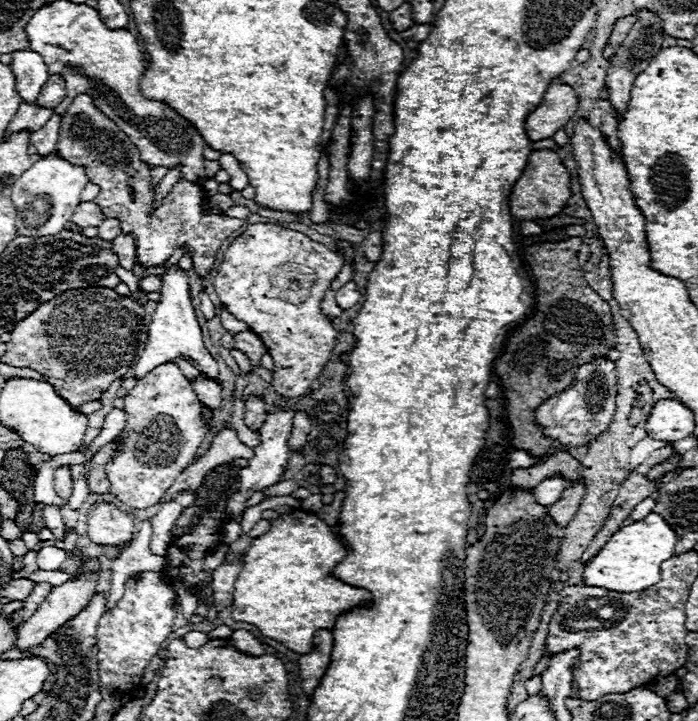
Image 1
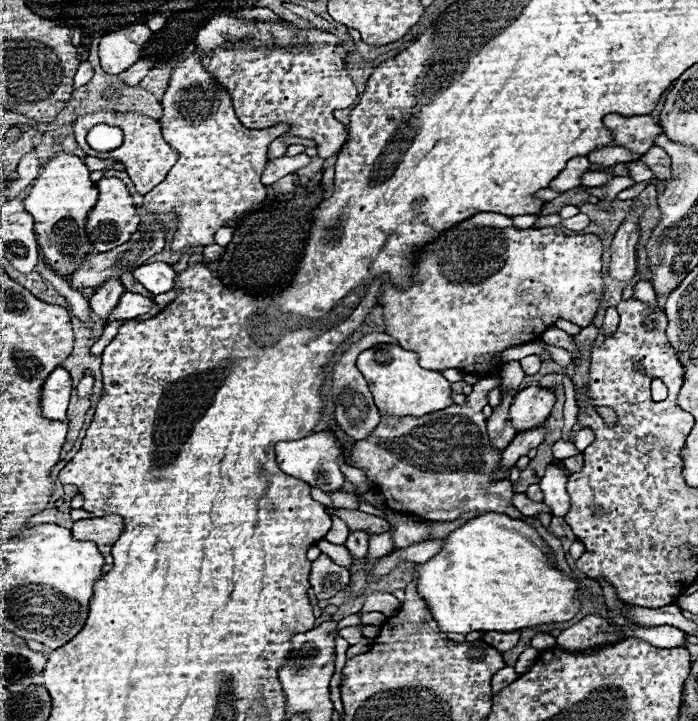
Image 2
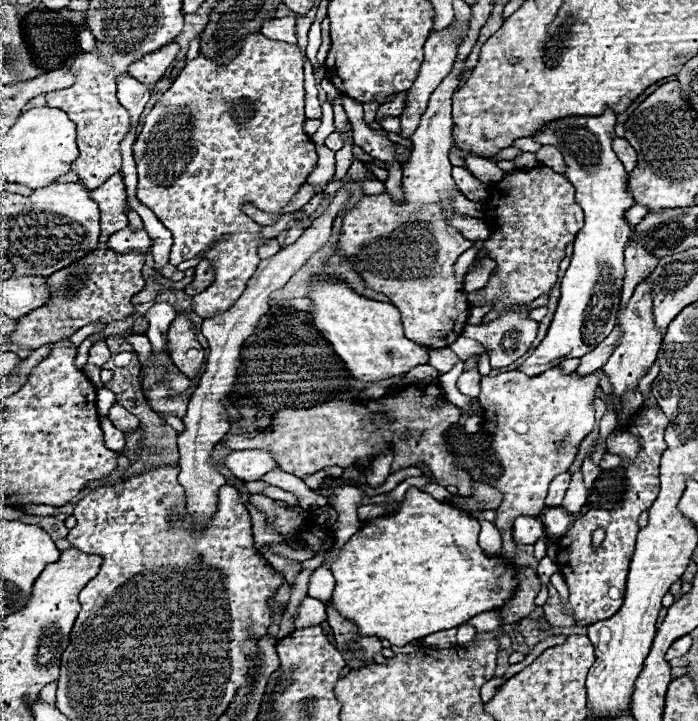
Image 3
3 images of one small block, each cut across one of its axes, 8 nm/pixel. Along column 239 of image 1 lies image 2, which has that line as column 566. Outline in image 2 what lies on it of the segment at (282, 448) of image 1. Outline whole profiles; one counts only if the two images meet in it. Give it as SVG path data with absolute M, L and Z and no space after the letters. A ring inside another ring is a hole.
M548 466L544 478L538 482L542 494L544 494L544 504L550 506L552 516L566 516L570 510L570 498L566 494L566 480L568 474L558 468L558 466Z

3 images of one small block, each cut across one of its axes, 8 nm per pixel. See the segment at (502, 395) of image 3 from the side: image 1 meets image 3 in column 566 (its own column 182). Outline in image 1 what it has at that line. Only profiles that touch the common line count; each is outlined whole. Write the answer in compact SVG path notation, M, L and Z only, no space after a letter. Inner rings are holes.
M172 362L160 364L140 378L124 396L124 404L128 420L122 432L120 452L106 466L112 482L110 492L126 506L148 508L164 496L176 474L192 464L202 438L208 434L208 426L202 420L202 404L190 388L188 378ZM132 432L140 436L132 436Z

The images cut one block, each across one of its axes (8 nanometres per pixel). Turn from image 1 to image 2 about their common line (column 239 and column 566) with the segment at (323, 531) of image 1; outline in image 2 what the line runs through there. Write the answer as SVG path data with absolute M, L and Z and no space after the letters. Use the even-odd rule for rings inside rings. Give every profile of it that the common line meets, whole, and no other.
M496 512L476 516L446 534L440 552L428 562L416 564L414 578L418 580L418 594L426 602L438 630L446 634L470 634L481 630L514 632L548 622L568 622L580 610L578 588L566 574L554 570L552 552L544 546L536 530L526 522Z

